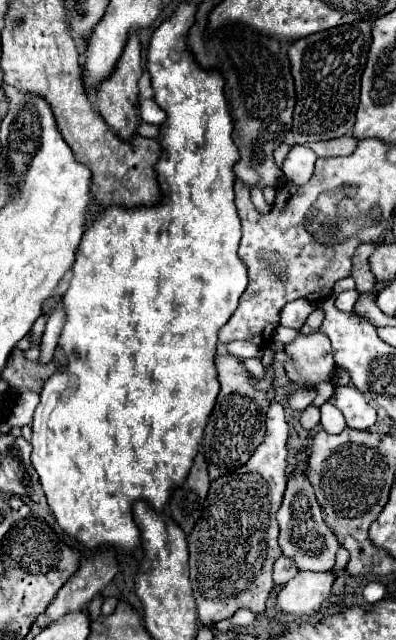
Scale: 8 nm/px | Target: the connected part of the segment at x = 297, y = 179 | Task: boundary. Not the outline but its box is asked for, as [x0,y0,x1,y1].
[281,145,317,185]

